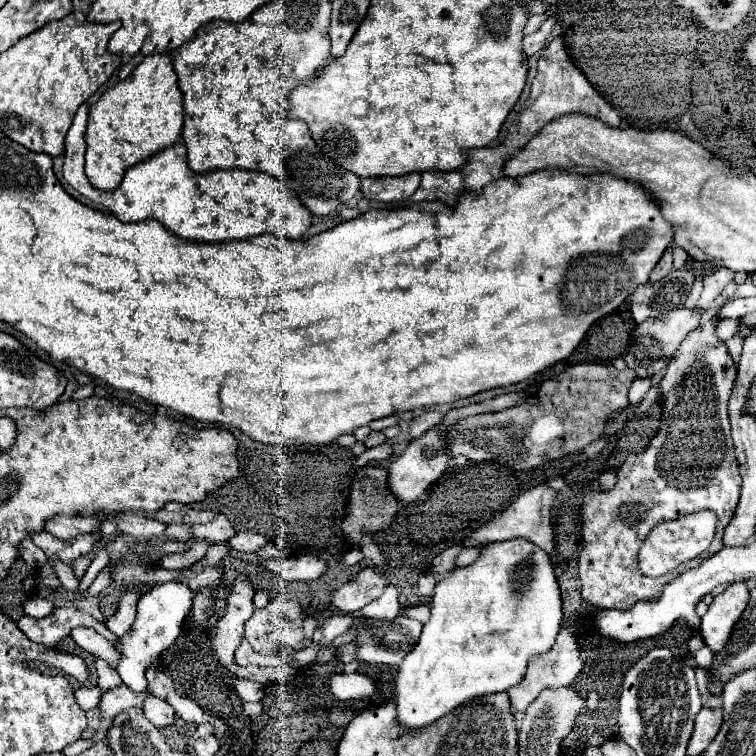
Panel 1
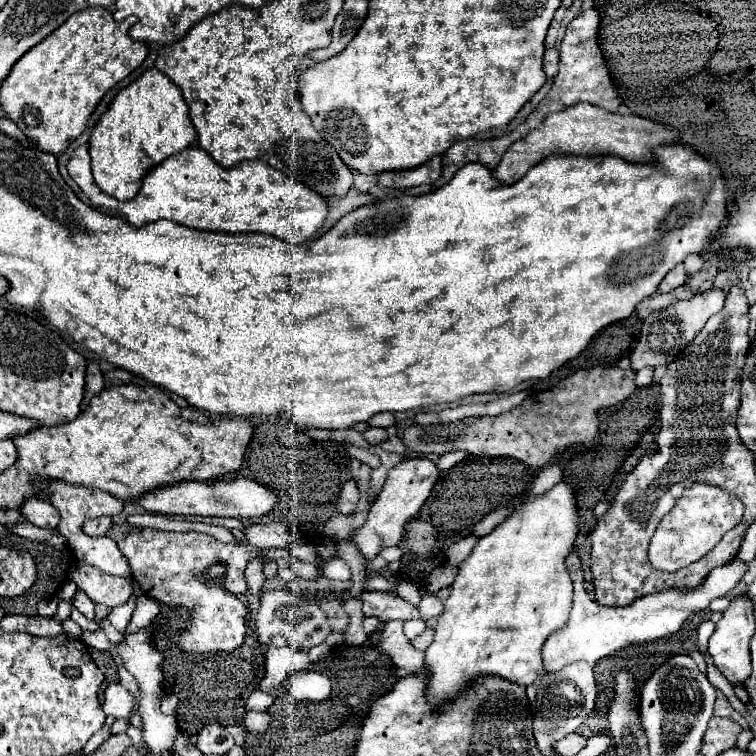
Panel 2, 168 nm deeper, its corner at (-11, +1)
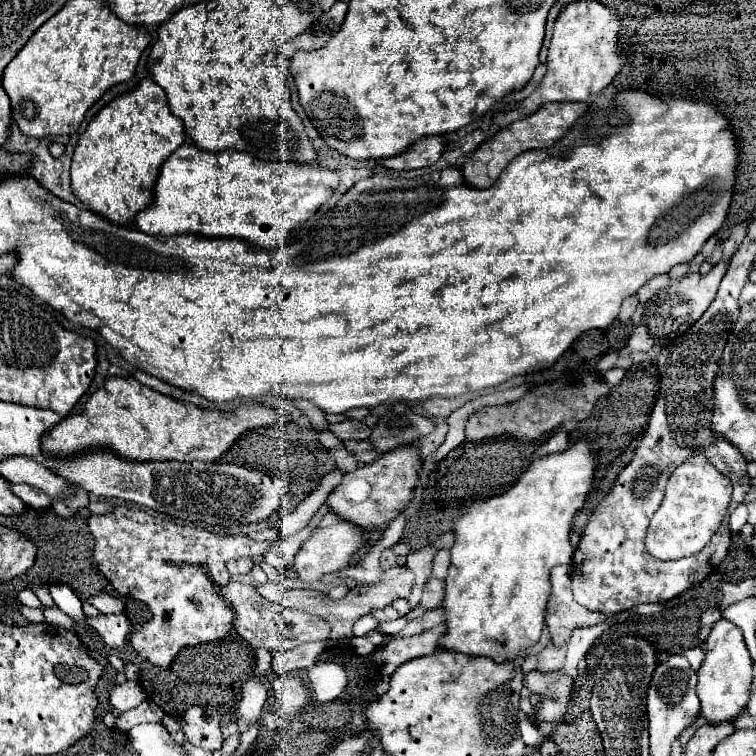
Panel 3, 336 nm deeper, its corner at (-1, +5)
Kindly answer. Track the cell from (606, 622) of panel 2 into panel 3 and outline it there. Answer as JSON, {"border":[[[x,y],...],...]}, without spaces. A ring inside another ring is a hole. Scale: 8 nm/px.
{"border":[[[570,565],[554,567],[550,583],[552,593],[546,605],[546,625],[556,645],[566,643],[572,631],[578,627],[592,627],[602,621],[614,619],[614,615],[602,615],[576,603],[570,589]]]}

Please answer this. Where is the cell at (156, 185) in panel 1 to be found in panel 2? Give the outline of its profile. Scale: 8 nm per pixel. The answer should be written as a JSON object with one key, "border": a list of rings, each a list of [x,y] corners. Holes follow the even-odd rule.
{"border":[[[80,145],[74,151],[68,163],[68,173],[94,205],[118,211],[136,227],[168,219],[200,231],[268,233],[286,239],[292,245],[300,245],[322,227],[328,215],[328,203],[324,197],[290,179],[282,171],[262,161],[242,161],[234,169],[224,169],[200,147],[188,147],[150,169],[142,179],[138,195],[130,201],[112,199],[94,183],[88,145]]]}

